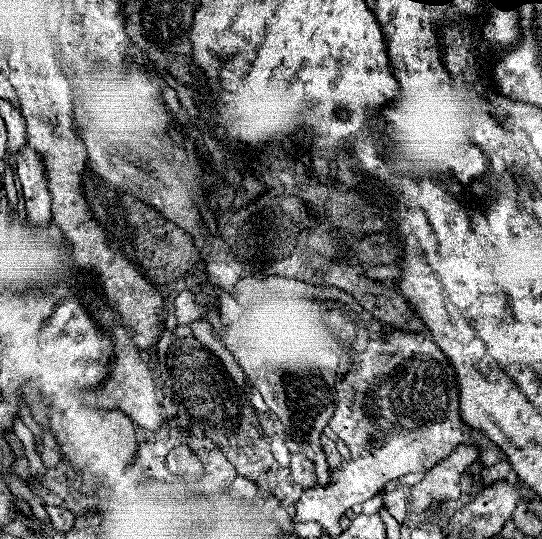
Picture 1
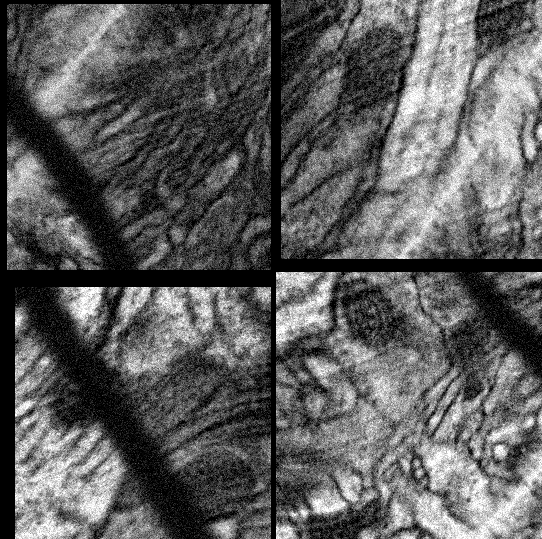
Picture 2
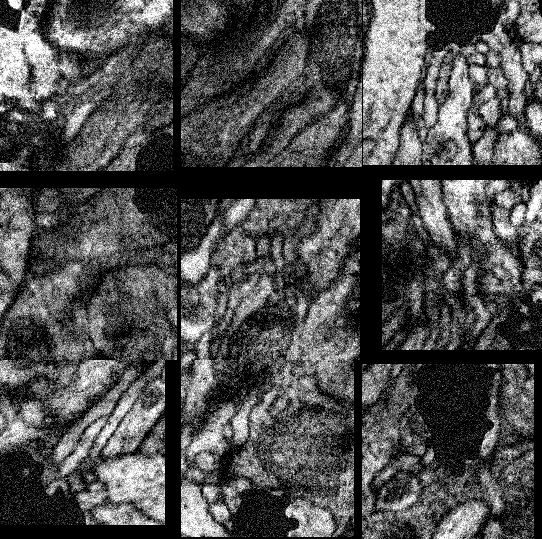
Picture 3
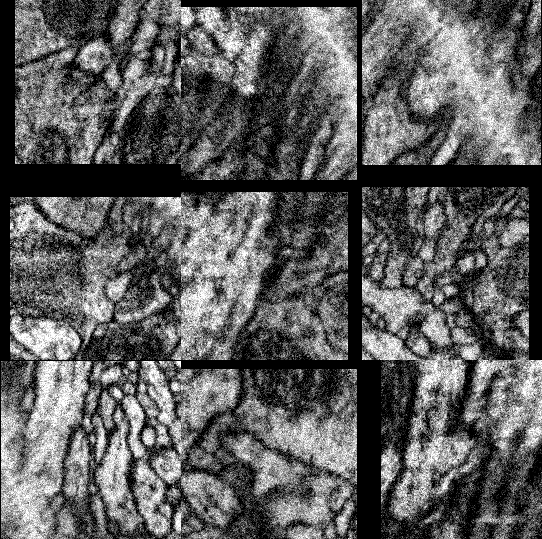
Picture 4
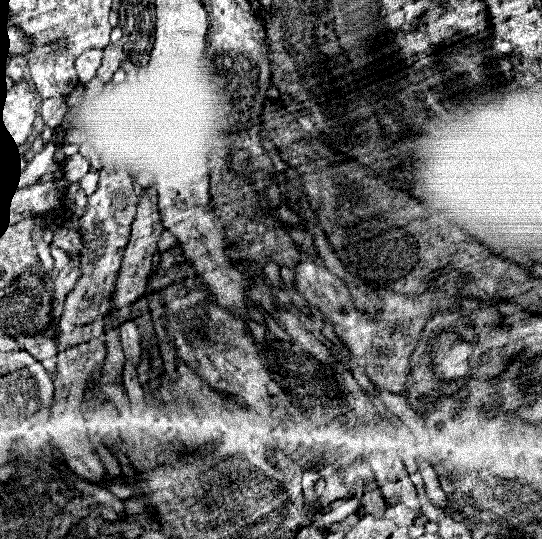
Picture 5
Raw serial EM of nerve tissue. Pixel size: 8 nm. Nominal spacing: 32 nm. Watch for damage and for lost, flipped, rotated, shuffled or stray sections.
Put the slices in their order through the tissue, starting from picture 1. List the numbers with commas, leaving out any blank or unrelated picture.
1, 4, 2, 3, 5

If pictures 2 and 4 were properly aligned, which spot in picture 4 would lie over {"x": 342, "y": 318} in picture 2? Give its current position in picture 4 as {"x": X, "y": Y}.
{"x": 249, "y": 380}

